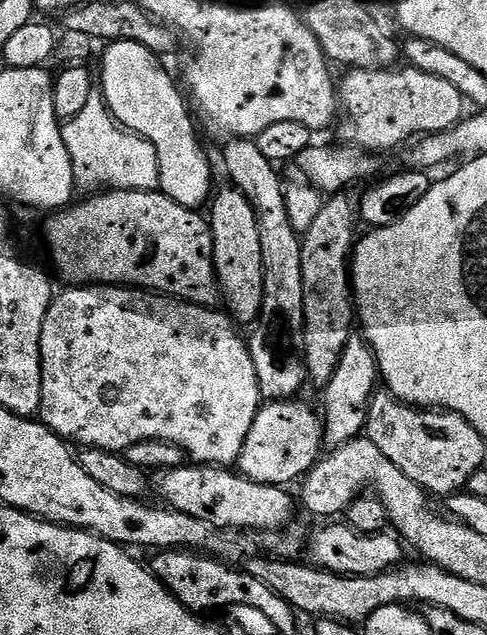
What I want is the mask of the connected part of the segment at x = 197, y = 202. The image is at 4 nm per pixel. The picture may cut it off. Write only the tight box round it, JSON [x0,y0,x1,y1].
[98,41,213,211]

